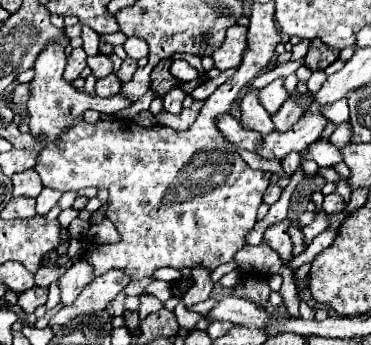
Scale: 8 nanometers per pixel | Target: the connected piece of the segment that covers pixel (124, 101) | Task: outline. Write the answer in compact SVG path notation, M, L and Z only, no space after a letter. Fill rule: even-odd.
M50 42L36 58L32 70L34 70L34 78L30 82L30 98L28 98L28 114L30 114L30 134L32 136L40 136L46 134L48 144L56 142L58 136L78 118L78 114L84 114L86 110L96 110L100 114L116 114L128 106L132 106L132 100L128 100L122 92L118 92L116 96L110 98L100 98L94 94L86 94L80 92L76 88L72 88L72 84L64 82L62 72L66 68L66 54L64 54L64 46Z

